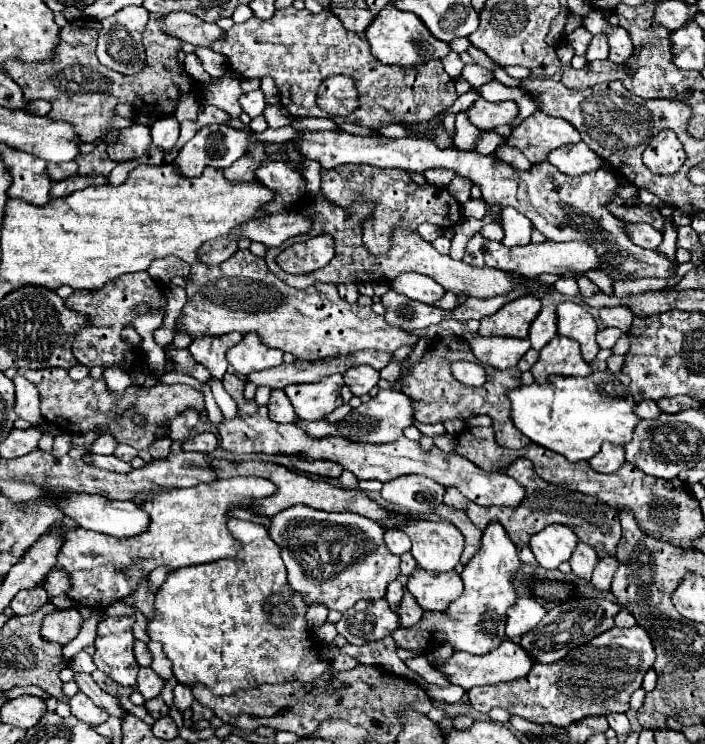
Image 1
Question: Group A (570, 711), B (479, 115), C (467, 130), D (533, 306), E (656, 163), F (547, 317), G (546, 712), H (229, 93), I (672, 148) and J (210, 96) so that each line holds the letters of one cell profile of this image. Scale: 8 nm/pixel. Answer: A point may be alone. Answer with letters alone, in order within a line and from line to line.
A G
B
C
D
E I
F
H J

